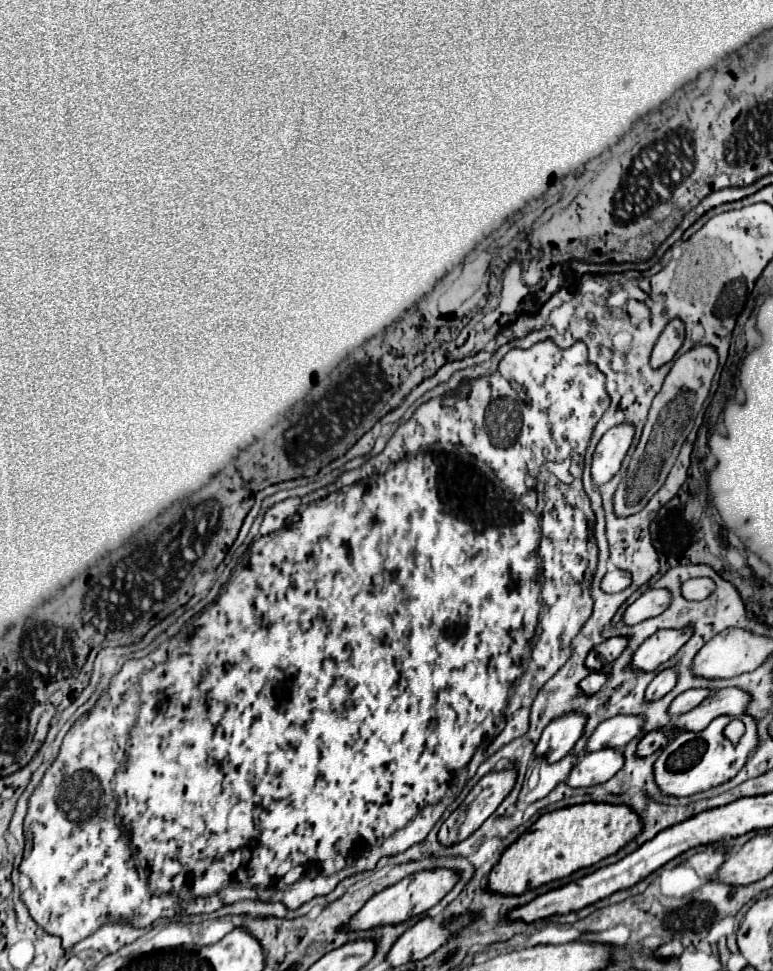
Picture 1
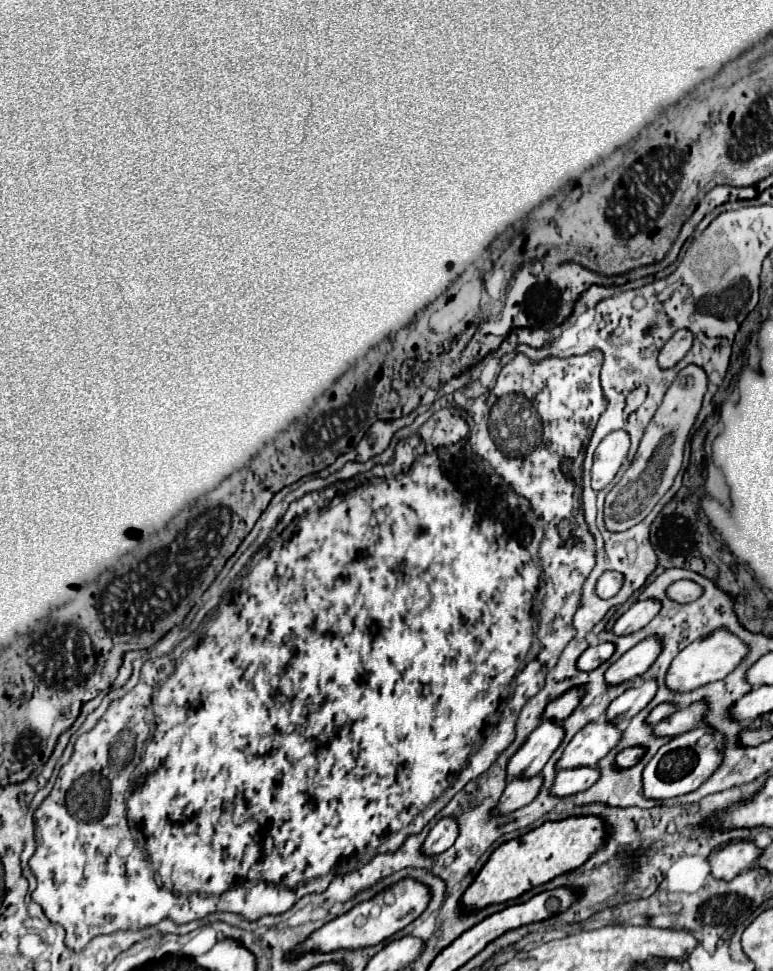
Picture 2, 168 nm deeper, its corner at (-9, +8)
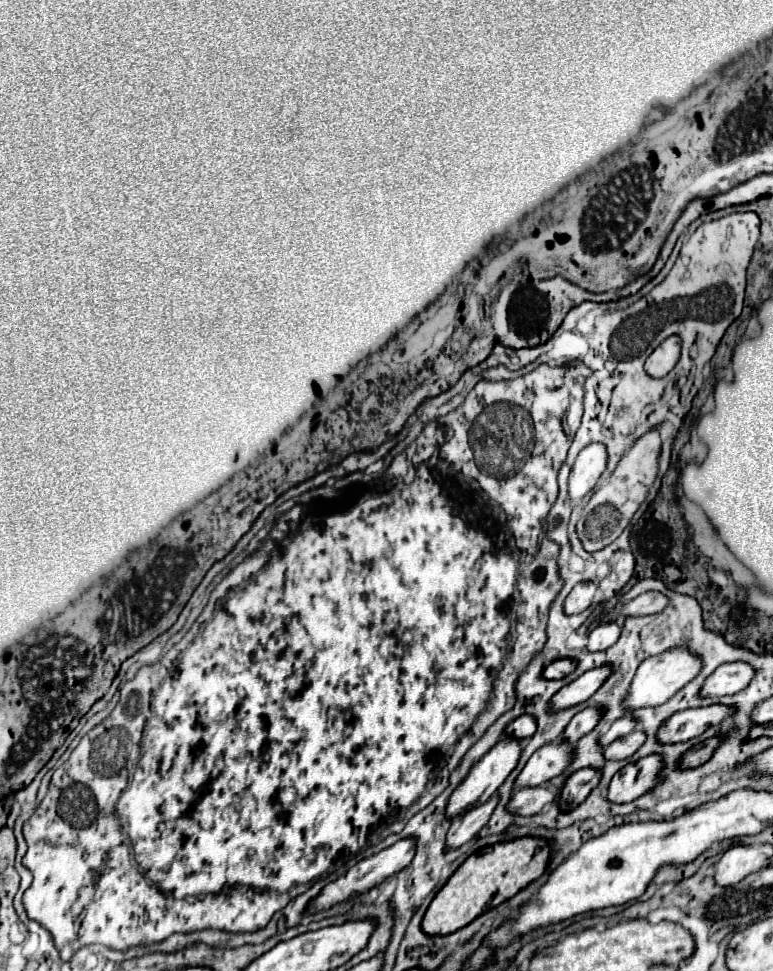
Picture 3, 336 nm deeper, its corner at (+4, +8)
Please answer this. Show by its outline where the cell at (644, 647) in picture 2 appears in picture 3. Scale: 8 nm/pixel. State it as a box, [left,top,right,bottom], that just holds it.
[550,666,610,710]

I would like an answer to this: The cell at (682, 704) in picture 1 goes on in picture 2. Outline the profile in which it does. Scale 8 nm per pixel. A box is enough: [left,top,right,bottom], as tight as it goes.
[647,702,677,724]

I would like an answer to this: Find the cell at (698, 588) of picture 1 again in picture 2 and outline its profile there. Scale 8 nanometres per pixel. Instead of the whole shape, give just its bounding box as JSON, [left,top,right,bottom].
[667,580,703,604]

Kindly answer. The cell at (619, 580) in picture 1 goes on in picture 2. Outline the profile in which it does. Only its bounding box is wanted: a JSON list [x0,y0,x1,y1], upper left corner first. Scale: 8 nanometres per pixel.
[595,570,625,598]

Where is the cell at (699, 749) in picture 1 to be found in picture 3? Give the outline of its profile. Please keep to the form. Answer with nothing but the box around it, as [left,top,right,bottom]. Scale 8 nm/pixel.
[606,756,662,804]

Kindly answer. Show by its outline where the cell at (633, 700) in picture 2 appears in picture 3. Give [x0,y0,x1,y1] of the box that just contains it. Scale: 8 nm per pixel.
[562,708,602,744]

